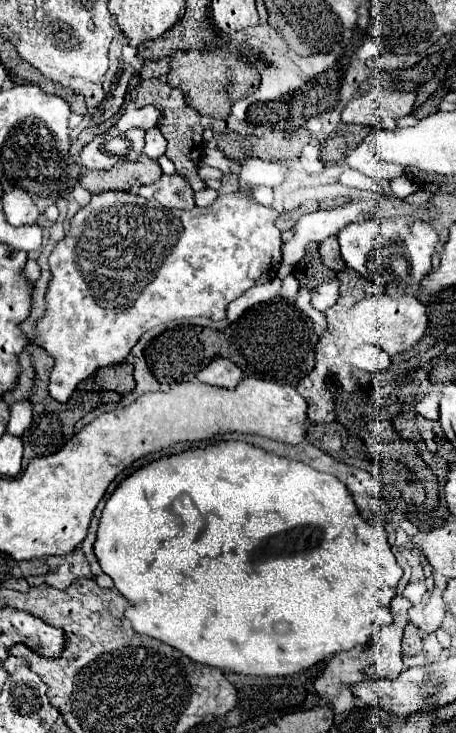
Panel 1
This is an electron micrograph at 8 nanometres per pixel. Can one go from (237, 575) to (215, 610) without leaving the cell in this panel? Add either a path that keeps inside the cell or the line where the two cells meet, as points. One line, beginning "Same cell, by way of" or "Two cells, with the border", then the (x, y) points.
Same cell, by way of (225, 591)

